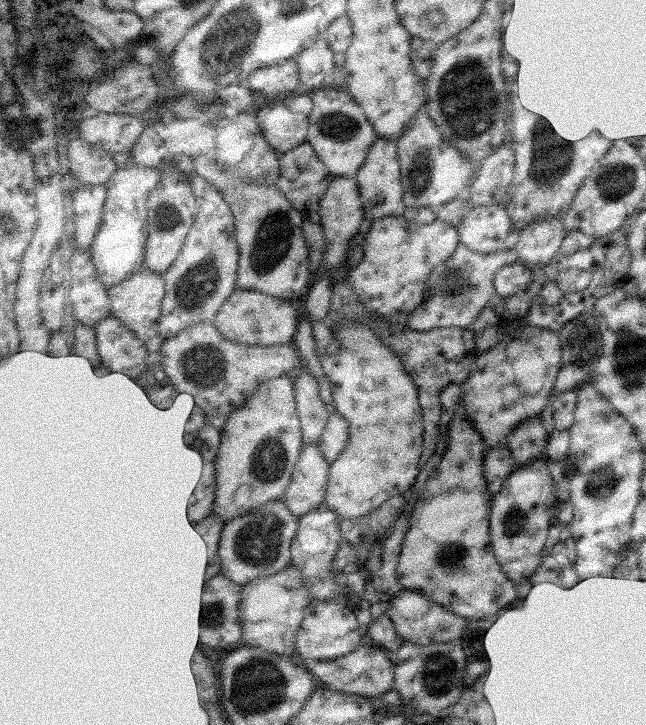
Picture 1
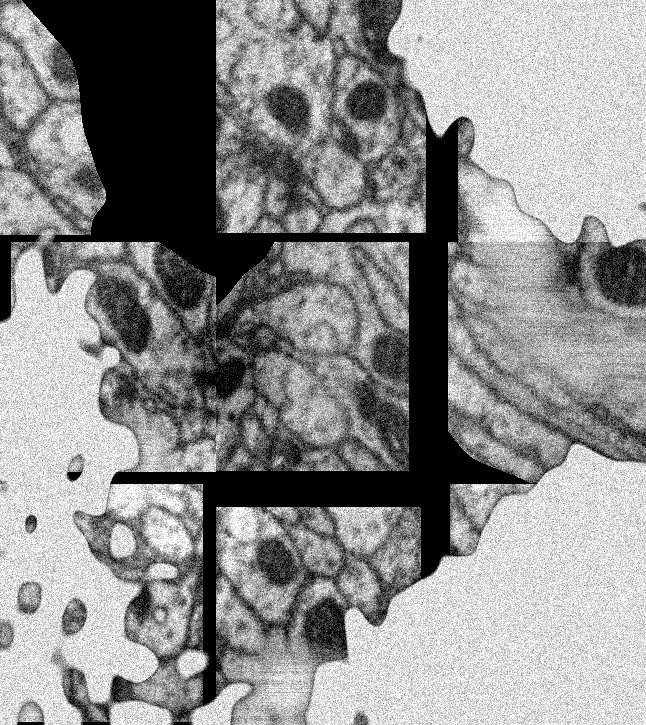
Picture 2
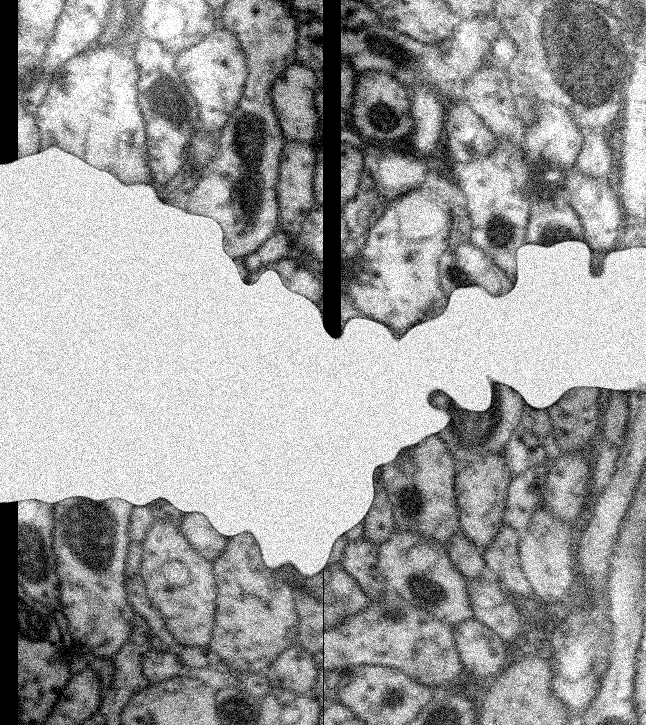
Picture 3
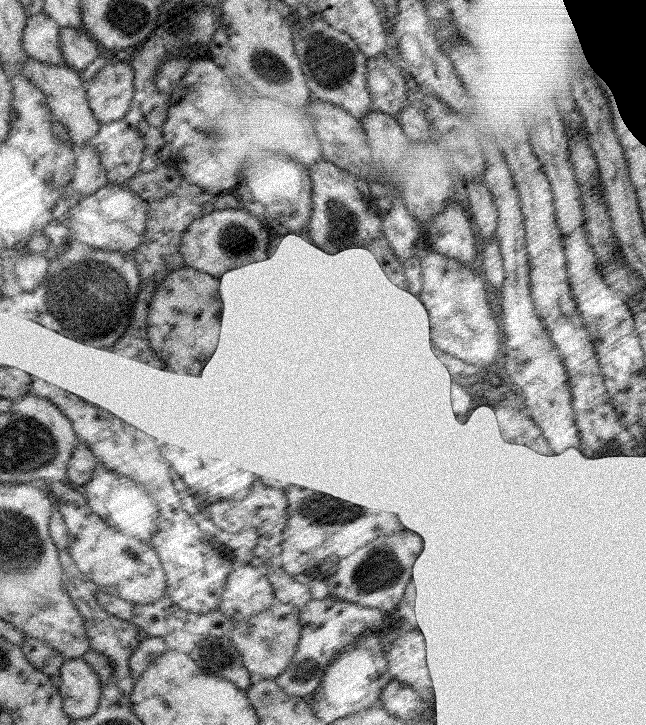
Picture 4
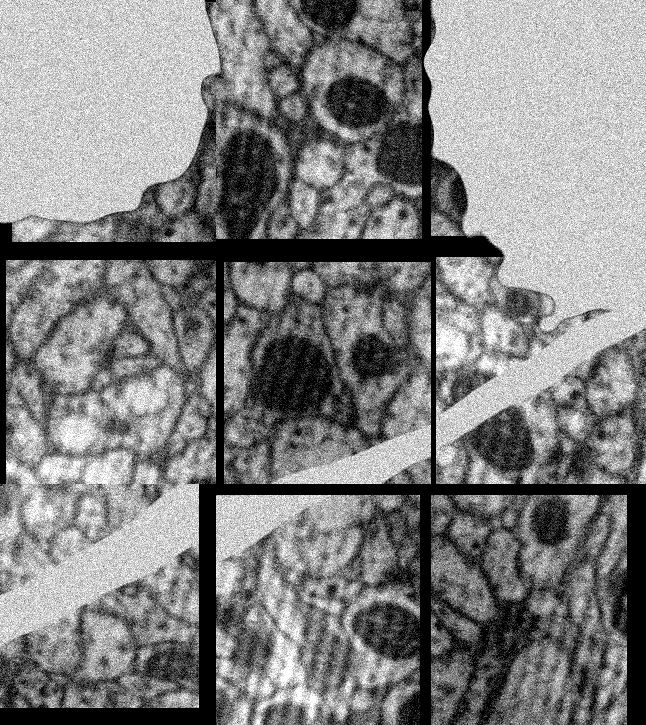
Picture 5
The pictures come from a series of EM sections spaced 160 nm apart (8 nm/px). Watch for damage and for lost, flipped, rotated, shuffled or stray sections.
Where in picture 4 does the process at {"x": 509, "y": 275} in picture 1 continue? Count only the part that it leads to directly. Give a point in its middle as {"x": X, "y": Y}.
{"x": 10, "y": 383}

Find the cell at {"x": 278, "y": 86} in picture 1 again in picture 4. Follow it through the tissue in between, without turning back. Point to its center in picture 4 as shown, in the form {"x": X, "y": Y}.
{"x": 115, "y": 9}

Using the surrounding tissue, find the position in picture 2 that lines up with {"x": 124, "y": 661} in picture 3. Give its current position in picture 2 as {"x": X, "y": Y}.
{"x": 184, "y": 410}

